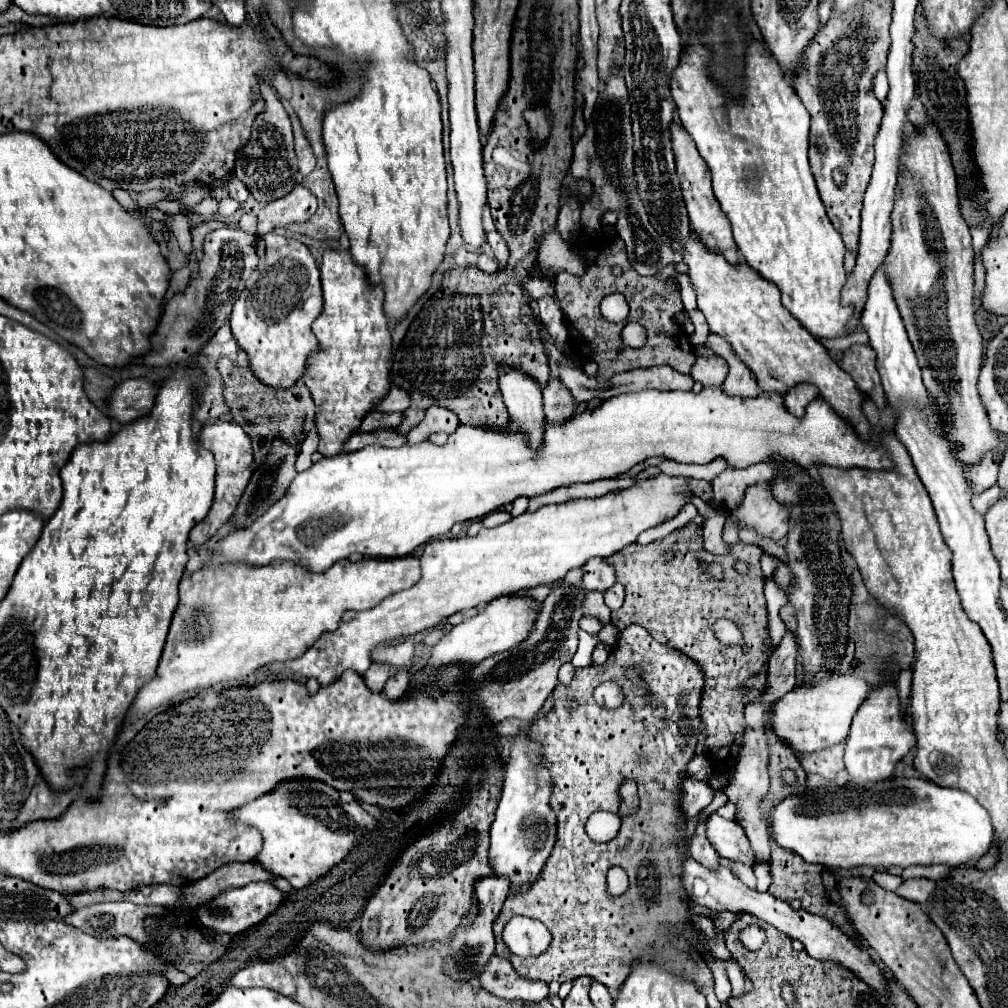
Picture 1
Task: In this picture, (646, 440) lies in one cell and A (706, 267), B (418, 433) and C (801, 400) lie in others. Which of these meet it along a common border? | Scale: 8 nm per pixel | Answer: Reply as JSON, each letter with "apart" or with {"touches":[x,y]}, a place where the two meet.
{"A":{"touches":[844,420]},"B":{"touches":[416,443]},"C":{"touches":[794,414]}}

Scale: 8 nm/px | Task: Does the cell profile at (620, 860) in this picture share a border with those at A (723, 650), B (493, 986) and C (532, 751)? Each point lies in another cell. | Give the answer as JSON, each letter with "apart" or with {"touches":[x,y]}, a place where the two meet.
{"A":{"touches":[683,654]},"B":{"touches":[518,971]},"C":{"touches":[549,804]}}

